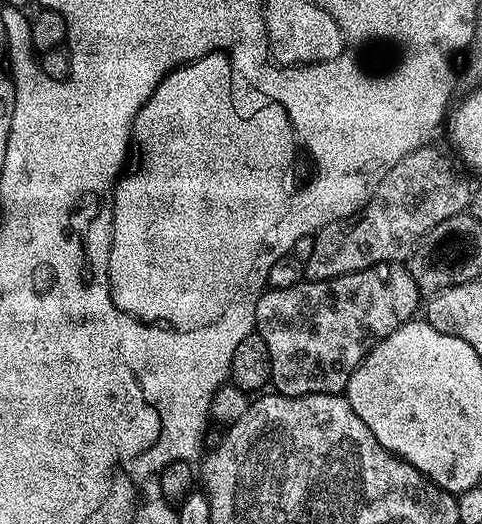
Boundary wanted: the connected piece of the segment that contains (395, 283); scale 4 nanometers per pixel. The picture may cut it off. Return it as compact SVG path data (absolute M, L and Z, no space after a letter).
M401 264L372 266L354 274L344 274L326 282L308 280L295 284L295 288L266 289L255 308L255 332L263 336L267 352L271 352L271 386L283 396L298 398L308 394L344 395L347 384L361 359L375 343L381 342L395 328L414 321L422 305L423 295L408 269Z

